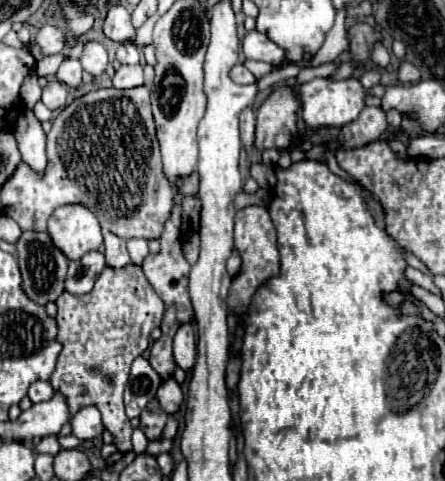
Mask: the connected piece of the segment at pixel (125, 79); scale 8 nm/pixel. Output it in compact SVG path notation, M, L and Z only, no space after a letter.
M121 66L115 76L113 76L113 86L115 88L135 88L143 84L143 66Z

